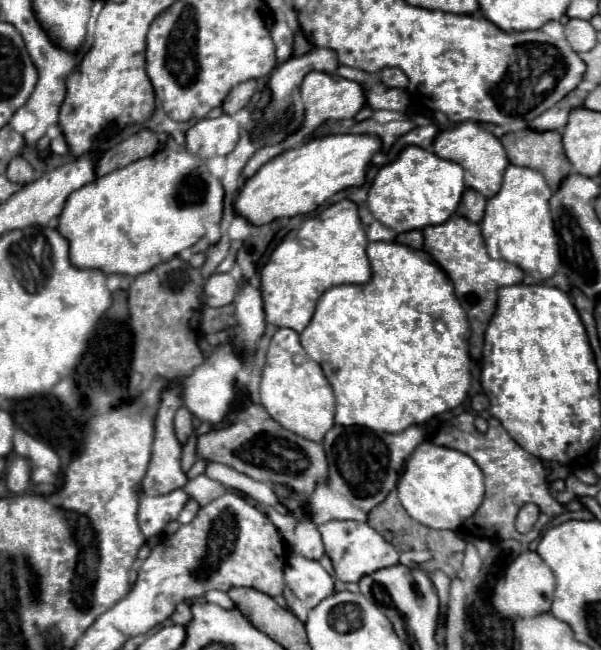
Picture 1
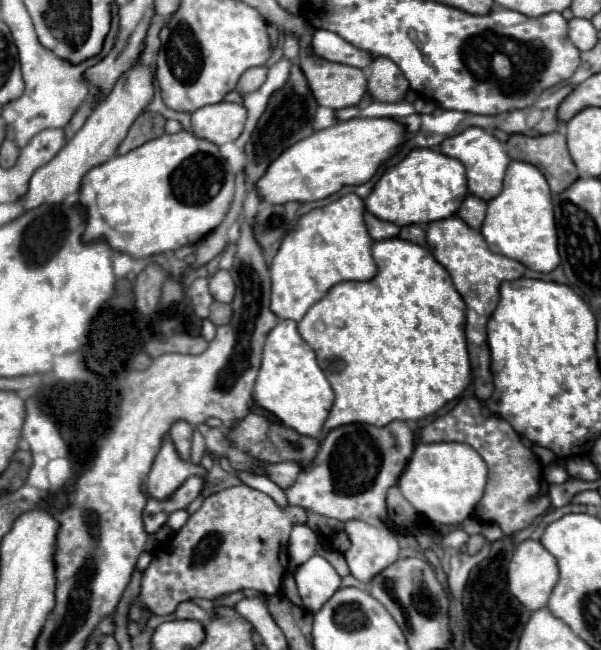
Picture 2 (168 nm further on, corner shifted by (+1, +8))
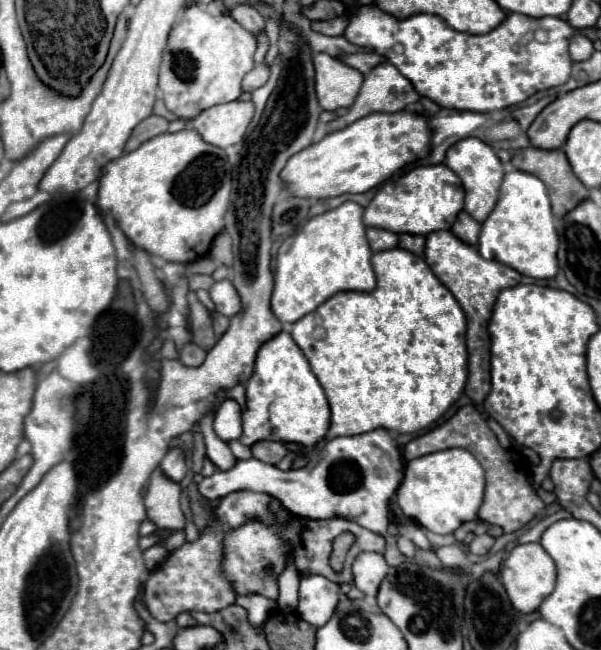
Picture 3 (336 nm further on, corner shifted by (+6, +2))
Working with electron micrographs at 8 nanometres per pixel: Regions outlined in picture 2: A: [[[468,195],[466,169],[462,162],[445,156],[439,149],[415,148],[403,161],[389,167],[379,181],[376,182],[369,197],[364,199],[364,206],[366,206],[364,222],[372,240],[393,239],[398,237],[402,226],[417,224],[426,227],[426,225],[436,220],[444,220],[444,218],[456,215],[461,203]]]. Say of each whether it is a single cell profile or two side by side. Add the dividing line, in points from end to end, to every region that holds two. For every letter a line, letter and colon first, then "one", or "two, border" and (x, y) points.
A: two, border (366, 211), (381, 219), (395, 223), (399, 227)

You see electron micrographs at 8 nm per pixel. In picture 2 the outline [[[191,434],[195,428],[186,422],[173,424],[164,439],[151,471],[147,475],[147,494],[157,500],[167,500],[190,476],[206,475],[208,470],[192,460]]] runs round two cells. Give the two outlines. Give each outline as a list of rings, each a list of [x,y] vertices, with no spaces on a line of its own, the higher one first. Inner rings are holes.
[[[183,421],[173,424],[168,434],[174,451],[185,461],[192,460],[192,457],[189,456],[191,454],[191,434],[196,434],[195,428]]]
[[[166,437],[151,471],[147,475],[147,494],[157,500],[167,500],[190,476],[206,475],[208,470],[194,461],[185,461],[174,451],[170,438]]]

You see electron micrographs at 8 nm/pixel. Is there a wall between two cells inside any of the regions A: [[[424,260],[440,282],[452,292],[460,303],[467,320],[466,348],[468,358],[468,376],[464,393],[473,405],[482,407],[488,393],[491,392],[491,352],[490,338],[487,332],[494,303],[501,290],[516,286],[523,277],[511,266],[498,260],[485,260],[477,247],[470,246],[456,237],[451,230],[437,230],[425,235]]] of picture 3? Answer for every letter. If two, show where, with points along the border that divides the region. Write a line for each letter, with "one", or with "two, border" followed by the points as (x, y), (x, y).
A: one

